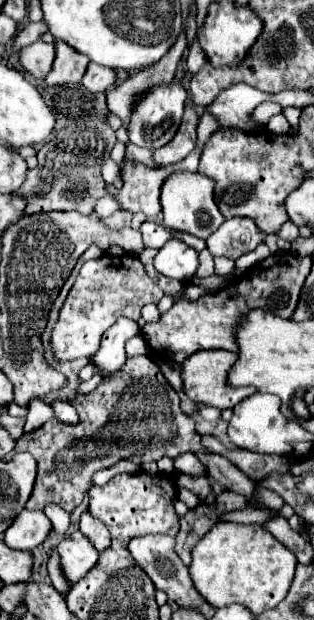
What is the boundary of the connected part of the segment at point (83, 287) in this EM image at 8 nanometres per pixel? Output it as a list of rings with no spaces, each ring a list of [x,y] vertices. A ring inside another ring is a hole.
[[[102,254],[96,260],[88,260],[62,304],[56,326],[50,334],[50,346],[54,356],[60,362],[76,360],[76,358],[92,358],[98,348],[102,334],[120,318],[128,316],[132,320],[140,318],[140,310],[144,304],[160,302],[164,292],[150,280],[142,262],[136,256],[110,256]]]

